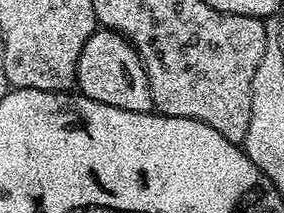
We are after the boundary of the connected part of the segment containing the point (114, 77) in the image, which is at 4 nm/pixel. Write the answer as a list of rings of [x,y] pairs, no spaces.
[[[99,27],[84,42],[78,59],[76,88],[81,95],[92,98],[104,106],[116,106],[116,110],[129,112],[154,112],[152,90],[148,86],[148,74],[140,62],[137,50],[120,34]]]

